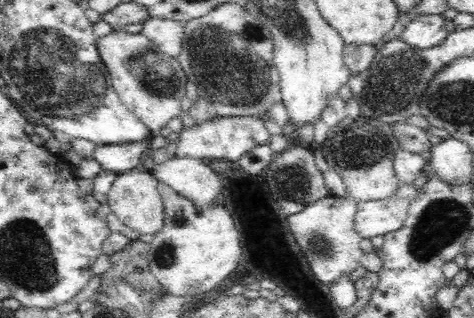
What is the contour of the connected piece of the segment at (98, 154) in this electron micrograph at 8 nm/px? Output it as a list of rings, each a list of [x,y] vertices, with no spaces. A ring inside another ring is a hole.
[[[151,133],[149,138],[143,139],[143,141],[135,141],[135,143],[96,145],[91,158],[99,163],[102,170],[120,174],[139,167],[152,138]]]

